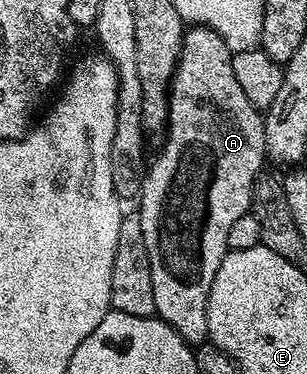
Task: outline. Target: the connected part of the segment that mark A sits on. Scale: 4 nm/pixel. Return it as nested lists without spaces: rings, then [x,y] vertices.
[[[189,26],[184,33],[184,44],[180,50],[180,59],[176,62],[176,70],[171,72],[172,92],[168,95],[168,140],[160,147],[160,152],[152,159],[152,164],[147,164],[140,180],[140,194],[138,196],[138,214],[142,221],[142,237],[146,237],[146,253],[150,257],[150,281],[154,281],[154,305],[156,315],[164,323],[169,323],[189,345],[200,345],[208,339],[208,322],[206,321],[206,305],[210,297],[210,285],[214,285],[214,273],[218,273],[218,265],[222,265],[224,256],[228,254],[228,242],[226,237],[230,234],[230,228],[238,217],[249,214],[252,206],[252,186],[256,176],[261,174],[265,166],[264,154],[264,116],[256,110],[256,107],[246,101],[246,93],[234,77],[234,65],[232,56],[234,52],[228,48],[209,27]]]

